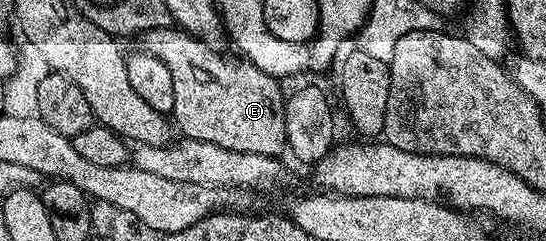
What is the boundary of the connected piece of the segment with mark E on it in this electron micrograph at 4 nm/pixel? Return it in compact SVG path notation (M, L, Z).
M171 24L164 28L152 28L144 35L144 50L164 62L172 74L175 88L176 126L185 137L204 140L204 144L220 144L220 148L232 148L232 152L254 152L256 156L273 158L287 149L286 144L286 100L282 94L283 83L268 72L256 68L245 58L225 58L215 47L194 38L186 31Z

